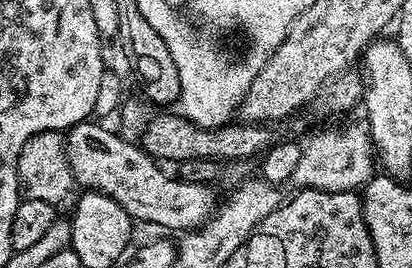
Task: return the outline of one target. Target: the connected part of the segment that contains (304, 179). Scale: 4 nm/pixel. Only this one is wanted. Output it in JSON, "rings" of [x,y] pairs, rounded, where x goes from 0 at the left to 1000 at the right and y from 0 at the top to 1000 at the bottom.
{"rings":[[[888,459],[842,463],[835,478],[799,478],[735,537],[731,604],[704,664],[718,705],[769,701],[791,716],[857,716],[879,705],[900,668],[915,612],[915,571],[900,530],[900,481]]]}

